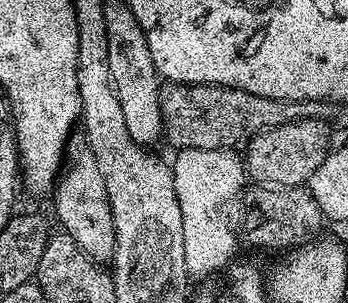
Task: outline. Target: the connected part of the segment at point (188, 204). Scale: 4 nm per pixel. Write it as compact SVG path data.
M183 148L175 155L171 167L183 217L184 265L190 279L197 281L221 268L226 269L236 259L239 236L234 215L239 210L238 202L247 182L247 172L242 159L230 149Z

